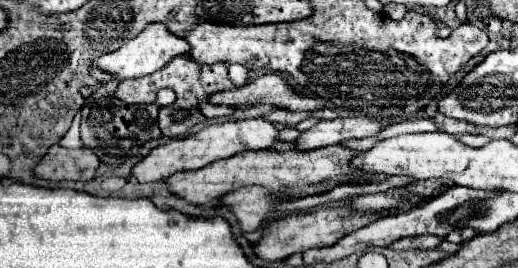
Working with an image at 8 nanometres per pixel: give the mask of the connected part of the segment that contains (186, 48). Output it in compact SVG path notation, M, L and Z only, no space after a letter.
M150 24L144 28L142 34L138 34L134 40L130 40L126 46L122 46L116 52L104 54L100 58L94 60L94 64L110 74L114 74L118 80L126 80L126 78L140 78L140 76L150 76L156 70L164 68L172 58L176 56L184 56L190 52L190 44L176 36L174 32L170 32L164 24Z

